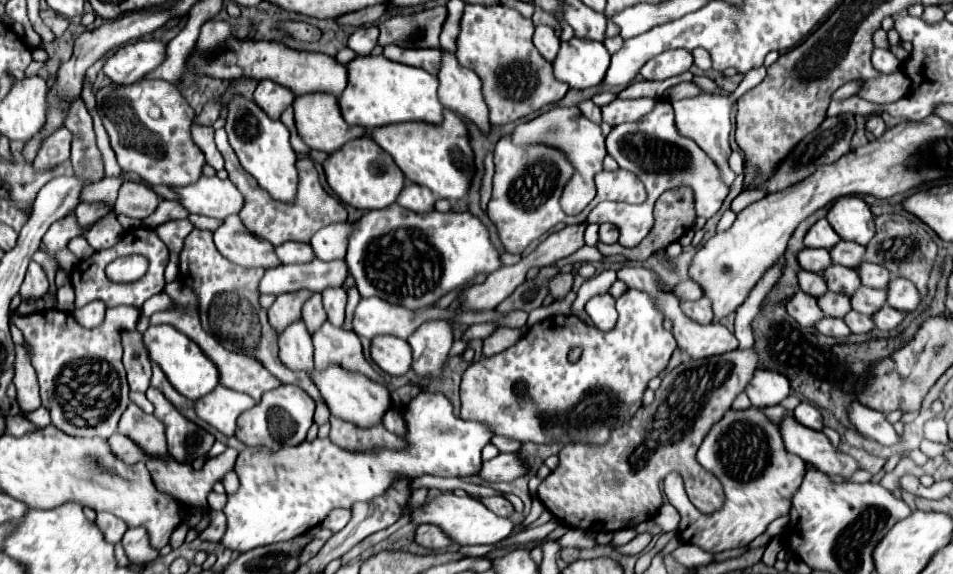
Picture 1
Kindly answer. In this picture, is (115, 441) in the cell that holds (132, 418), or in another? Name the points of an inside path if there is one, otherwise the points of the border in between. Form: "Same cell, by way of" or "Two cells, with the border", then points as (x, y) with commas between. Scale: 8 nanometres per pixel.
Two cells, with the border (118, 432), (130, 437), (137, 445), (142, 446), (147, 455)

